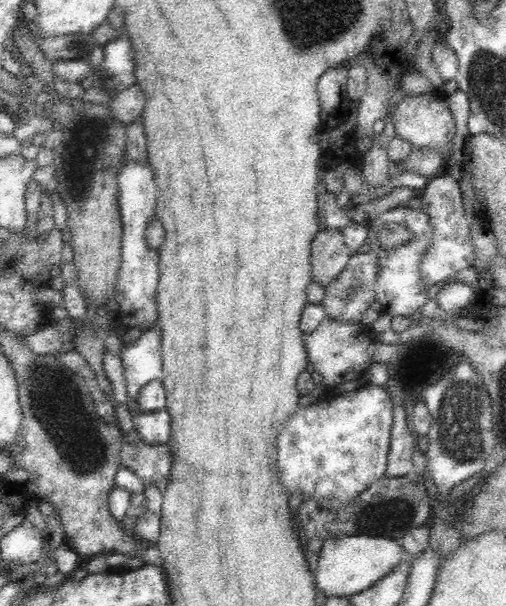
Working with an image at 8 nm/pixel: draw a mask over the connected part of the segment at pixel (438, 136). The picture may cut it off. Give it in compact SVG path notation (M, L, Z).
M441 92L426 95L406 95L390 109L393 114L395 133L416 148L439 148L449 157L450 144L455 137L456 123Z

